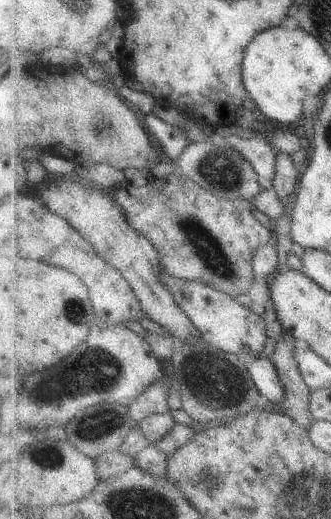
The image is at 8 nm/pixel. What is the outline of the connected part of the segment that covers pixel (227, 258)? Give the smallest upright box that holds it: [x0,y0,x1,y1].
[114,171,273,298]

